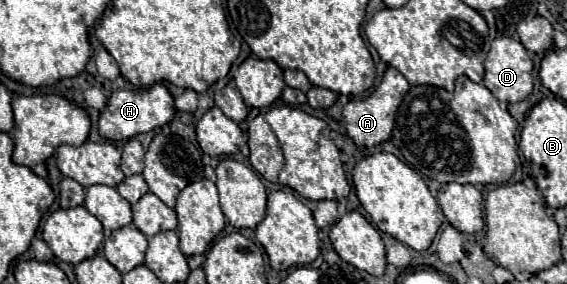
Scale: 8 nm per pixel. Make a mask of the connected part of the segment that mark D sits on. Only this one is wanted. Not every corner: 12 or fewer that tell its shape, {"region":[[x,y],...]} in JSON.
{"region":[[497,37],[483,85],[501,103],[533,91],[533,61],[513,37]]}

